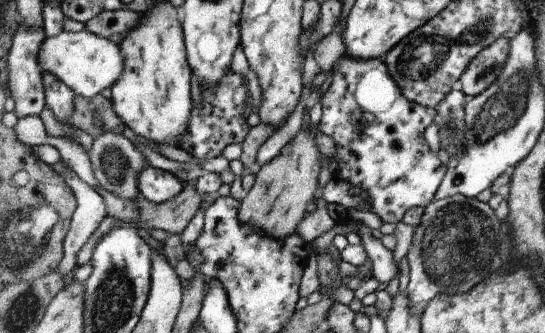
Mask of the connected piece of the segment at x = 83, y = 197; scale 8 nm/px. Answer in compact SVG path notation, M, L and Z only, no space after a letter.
M67 164L65 167L63 176L75 193L77 208L71 216L71 226L63 242L63 260L58 268L63 276L67 276L78 265L79 251L107 216L104 200L97 190L93 190Z

